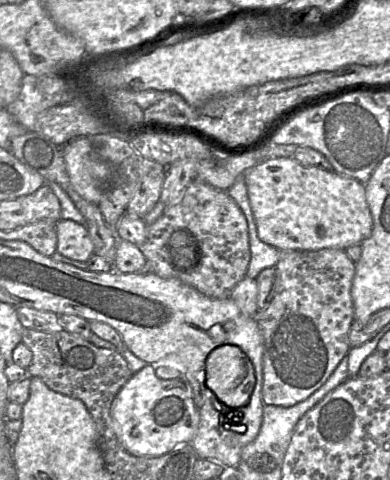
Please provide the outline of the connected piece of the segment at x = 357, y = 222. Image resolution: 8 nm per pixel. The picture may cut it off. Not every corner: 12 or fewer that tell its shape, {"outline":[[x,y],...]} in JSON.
{"outline":[[293,157],[245,172],[259,239],[279,251],[362,244],[365,186]]}

